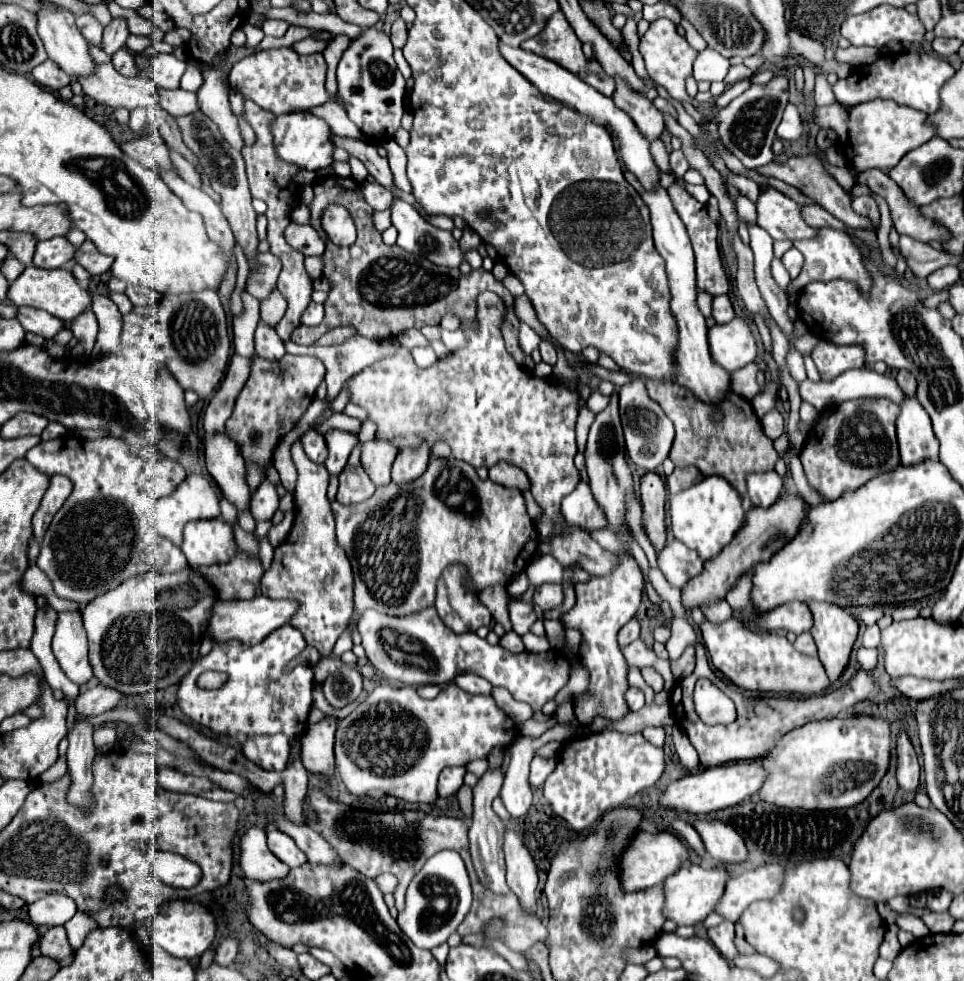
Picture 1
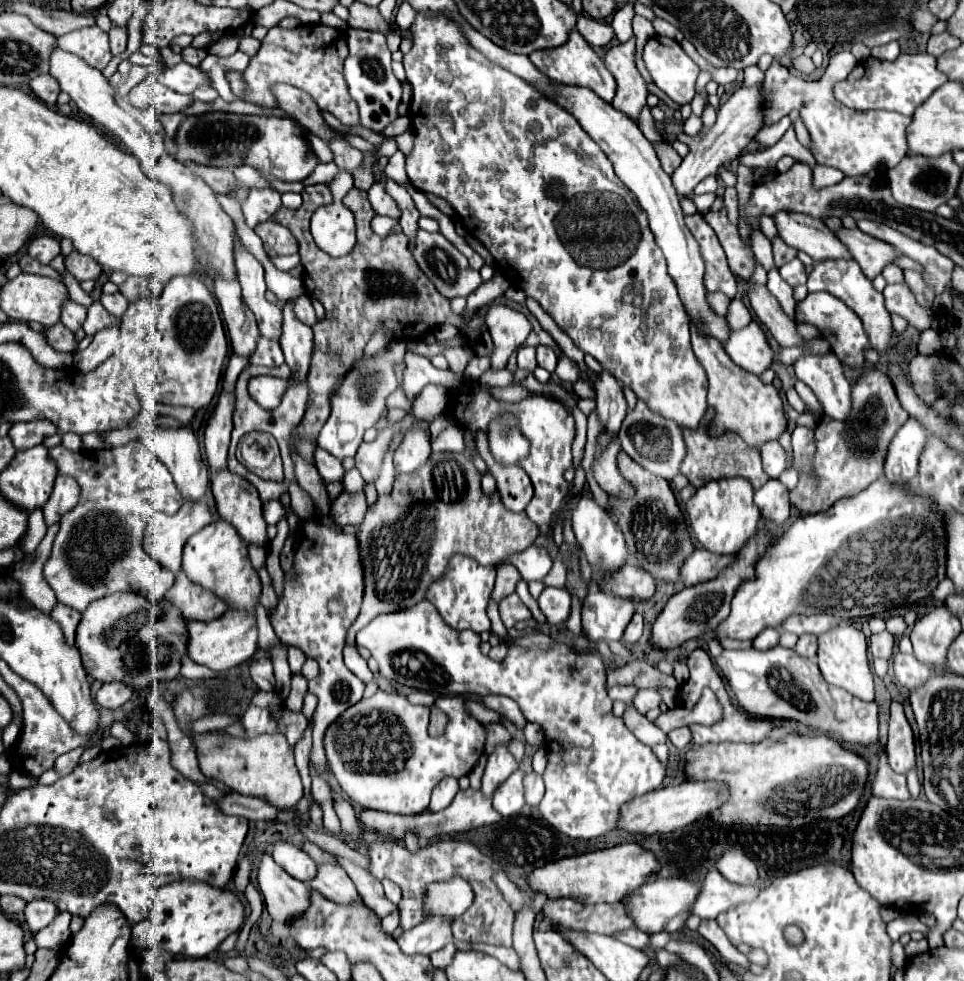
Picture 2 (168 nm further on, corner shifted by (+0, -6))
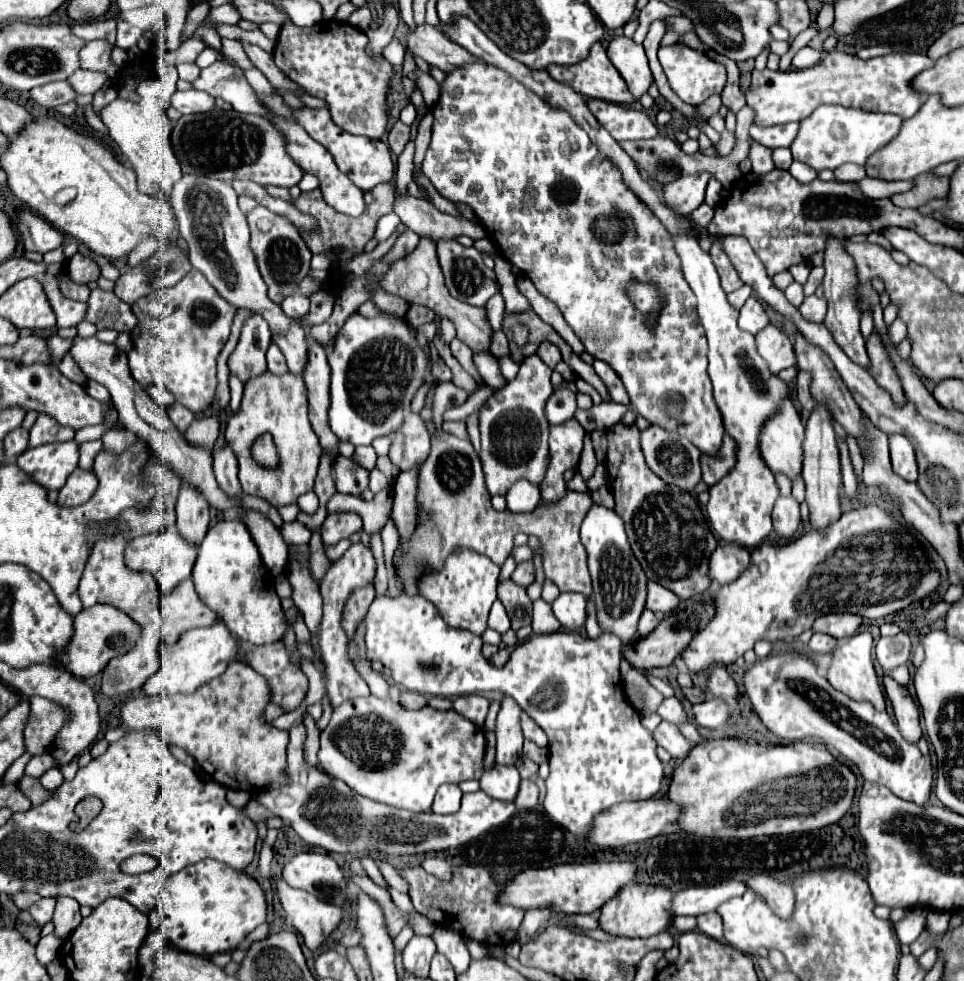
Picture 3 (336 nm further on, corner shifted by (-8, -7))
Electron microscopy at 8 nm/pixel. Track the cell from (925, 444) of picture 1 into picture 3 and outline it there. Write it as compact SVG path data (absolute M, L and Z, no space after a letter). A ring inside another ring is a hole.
M901 434L889 436L889 452L891 452L891 466L895 474L899 474L899 478L907 482L915 482L917 480L917 460L915 460L915 450L911 442Z

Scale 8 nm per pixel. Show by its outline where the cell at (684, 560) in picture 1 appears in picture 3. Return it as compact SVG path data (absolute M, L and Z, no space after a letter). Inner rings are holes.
M719 544L711 556L711 578L713 584L733 582L749 566L749 550L743 546Z

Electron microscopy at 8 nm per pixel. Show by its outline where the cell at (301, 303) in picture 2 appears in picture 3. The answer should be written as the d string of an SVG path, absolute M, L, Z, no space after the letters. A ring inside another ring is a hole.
M293 294L293 296L287 296L283 302L281 302L281 308L287 316L291 318L301 318L309 312L309 298L307 296L299 296L299 294Z

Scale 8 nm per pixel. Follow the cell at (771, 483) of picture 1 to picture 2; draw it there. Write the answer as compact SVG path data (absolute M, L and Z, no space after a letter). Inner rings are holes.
M767 481L759 491L755 491L755 505L761 515L769 521L783 523L789 517L789 491L781 481Z

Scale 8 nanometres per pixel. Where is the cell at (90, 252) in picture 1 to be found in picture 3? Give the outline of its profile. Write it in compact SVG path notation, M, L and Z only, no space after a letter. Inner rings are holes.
M77 252L77 254L69 260L69 264L67 264L67 274L69 274L69 278L71 278L73 282L77 282L77 284L87 284L87 282L91 282L91 280L97 280L99 274L101 274L101 270L99 270L99 266L97 266L95 260L91 260L89 256L83 256L83 254Z

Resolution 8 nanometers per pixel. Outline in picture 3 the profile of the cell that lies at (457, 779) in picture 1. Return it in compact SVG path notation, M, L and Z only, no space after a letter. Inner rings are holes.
M443 784L433 800L433 812L435 814L451 814L455 810L459 810L461 804L461 796L463 792L459 790L457 784Z

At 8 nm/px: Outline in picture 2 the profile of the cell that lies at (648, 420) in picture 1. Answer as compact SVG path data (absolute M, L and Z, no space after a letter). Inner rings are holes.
M639 399L637 405L629 409L627 417L623 419L619 431L619 443L621 449L627 451L627 455L631 455L635 463L639 463L643 469L667 481L671 481L679 473L679 465L685 457L685 443L679 425L675 425L675 421L667 421L665 417L659 417L659 413L651 413L651 409L647 409L647 405L643 405L643 401Z

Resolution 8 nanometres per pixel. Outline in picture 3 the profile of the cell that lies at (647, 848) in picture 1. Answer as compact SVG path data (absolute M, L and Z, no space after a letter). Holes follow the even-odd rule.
M593 862L593 864L559 864L553 868L529 868L529 870L519 872L513 880L503 884L503 902L507 902L509 906L519 906L519 910L525 910L525 912L543 906L543 908L555 910L555 912L563 910L567 914L591 914L591 912L599 910L599 906L603 906L603 902L613 898L619 888L629 884L633 880L635 872L637 872L637 868L633 862Z

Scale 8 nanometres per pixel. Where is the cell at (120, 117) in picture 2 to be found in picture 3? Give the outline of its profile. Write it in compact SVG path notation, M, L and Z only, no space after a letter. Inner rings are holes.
M113 100L109 106L101 110L101 120L109 128L111 138L117 142L119 150L129 158L135 174L139 190L151 194L153 198L169 198L171 186L179 182L181 166L171 150L171 124L169 116L159 112L149 104L135 104L129 100Z

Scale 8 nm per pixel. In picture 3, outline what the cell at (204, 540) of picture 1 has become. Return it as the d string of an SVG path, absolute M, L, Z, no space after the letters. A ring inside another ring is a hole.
M223 520L209 528L193 566L193 582L199 598L215 610L231 634L251 644L273 644L283 640L289 626L279 596L273 590L273 578L263 566L259 550L241 520Z

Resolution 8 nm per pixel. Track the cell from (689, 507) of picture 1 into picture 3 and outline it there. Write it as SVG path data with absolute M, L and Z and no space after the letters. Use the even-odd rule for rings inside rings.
M691 236L673 238L675 250L683 264L685 280L697 296L697 312L709 342L709 376L713 382L713 398L723 416L725 432L737 444L737 464L731 474L709 490L707 514L713 530L723 542L755 548L773 530L771 510L779 498L779 486L775 474L767 468L759 450L759 434L765 422L781 410L781 404L789 398L791 388L777 374L767 370L767 362L757 352L755 338L737 326L739 312L727 302L723 288L719 286L717 270L711 256L699 248L699 242Z

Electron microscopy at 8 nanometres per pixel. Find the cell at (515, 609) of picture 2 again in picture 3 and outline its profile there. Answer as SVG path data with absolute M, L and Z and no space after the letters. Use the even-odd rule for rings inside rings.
M503 580L497 584L497 598L503 602L503 606L511 618L513 630L519 630L521 626L531 624L531 600L523 586L519 586L511 580Z

